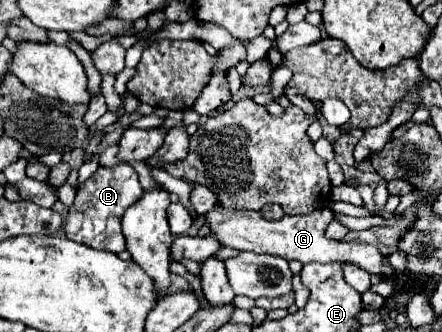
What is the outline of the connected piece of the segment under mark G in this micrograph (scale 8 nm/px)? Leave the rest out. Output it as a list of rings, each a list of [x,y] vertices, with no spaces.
[[[215,206],[213,210],[205,214],[205,222],[211,226],[211,232],[219,238],[223,246],[257,252],[257,254],[275,254],[285,260],[299,260],[303,264],[313,260],[315,262],[349,262],[369,270],[371,274],[385,274],[385,278],[393,276],[391,264],[381,266],[381,252],[375,246],[325,238],[325,228],[329,224],[329,218],[333,218],[333,212],[329,208],[315,210],[305,216],[283,216],[281,220],[275,220],[275,222],[265,220],[259,212],[253,212],[253,210],[227,210],[223,206]]]

